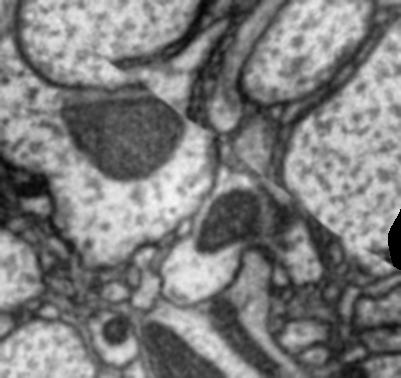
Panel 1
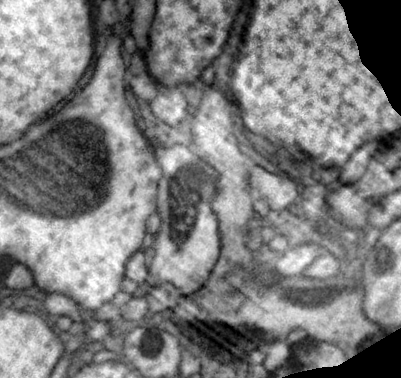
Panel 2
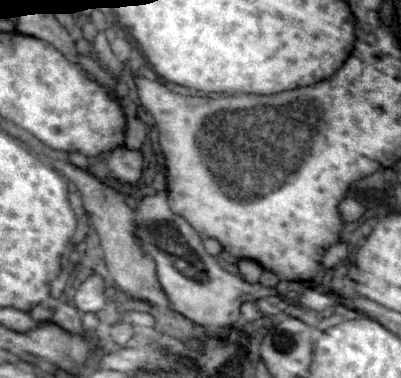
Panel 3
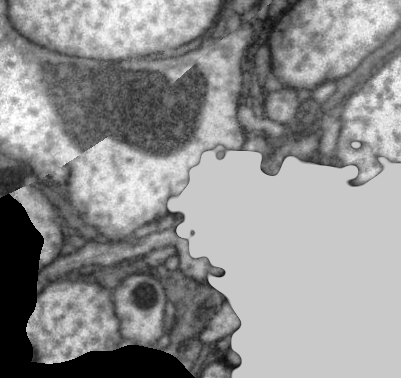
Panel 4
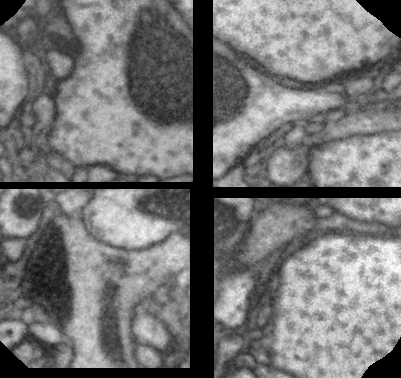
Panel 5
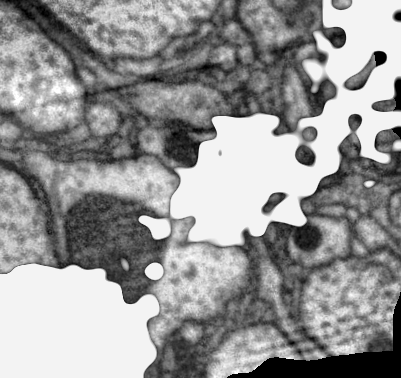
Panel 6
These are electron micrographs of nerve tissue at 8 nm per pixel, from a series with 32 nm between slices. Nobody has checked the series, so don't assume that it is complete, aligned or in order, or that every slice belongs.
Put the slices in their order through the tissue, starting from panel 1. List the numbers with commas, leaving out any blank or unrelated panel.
1, 5, 2, 3, 6, 4

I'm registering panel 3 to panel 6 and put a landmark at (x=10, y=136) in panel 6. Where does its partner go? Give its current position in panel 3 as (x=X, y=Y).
(x=121, y=73)

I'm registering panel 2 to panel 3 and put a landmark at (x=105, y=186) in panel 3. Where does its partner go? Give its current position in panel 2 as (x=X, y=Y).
(x=202, y=113)

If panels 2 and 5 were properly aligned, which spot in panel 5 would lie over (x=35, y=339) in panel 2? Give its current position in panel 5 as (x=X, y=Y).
(x=3, y=95)

